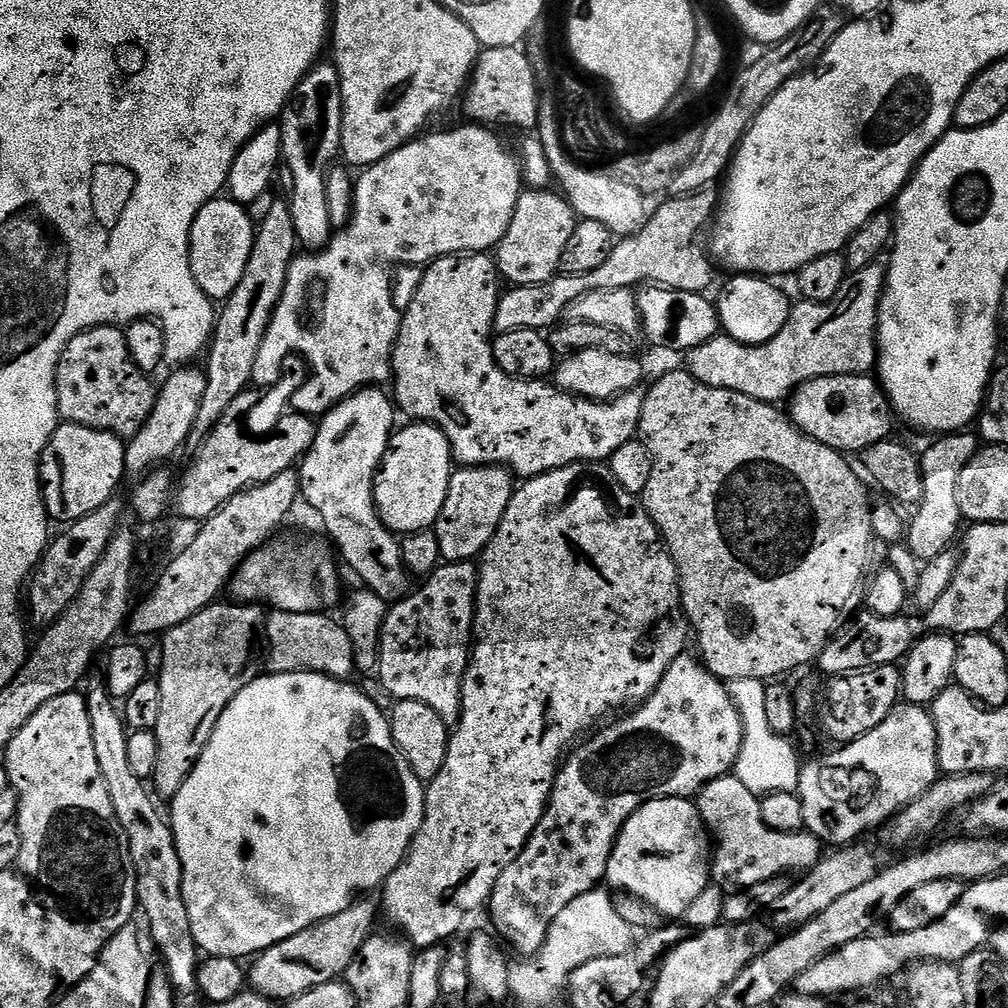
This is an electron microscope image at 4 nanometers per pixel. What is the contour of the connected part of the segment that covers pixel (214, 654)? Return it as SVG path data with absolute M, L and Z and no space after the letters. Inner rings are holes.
M252 602L227 603L211 604L209 608L194 614L186 622L163 633L164 665L158 673L162 690L162 711L158 717L158 726L154 730L158 742L158 758L151 778L157 797L171 798L178 794L178 790L182 790L182 782L186 782L186 778L194 770L202 750L206 750L218 726L218 718L222 718L226 706L244 689L245 684L249 680L255 680L261 671L262 664L256 661L256 647L262 644L265 609Z

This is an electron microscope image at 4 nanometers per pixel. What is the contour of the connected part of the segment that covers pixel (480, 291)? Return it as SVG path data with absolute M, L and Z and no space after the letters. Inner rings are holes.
M482 252L471 254L457 254L455 256L441 256L440 259L432 261L423 269L424 277L420 280L420 285L416 288L416 293L412 296L412 301L408 304L408 309L403 309L400 318L400 329L396 345L392 347L392 378L391 383L396 384L394 391L394 404L401 413L408 415L407 419L412 422L423 422L433 424L446 438L452 447L452 458L457 465L466 468L483 468L485 466L499 466L508 469L516 478L531 478L541 476L550 470L558 470L562 466L570 466L581 462L604 462L608 457L618 450L618 446L626 446L636 435L640 426L640 415L644 405L643 387L637 386L629 392L624 392L620 396L615 396L613 400L601 402L598 400L587 400L581 396L571 396L568 392L563 392L556 387L555 383L543 380L519 380L510 374L506 374L494 362L492 353L492 342L494 336L494 323L496 321L496 307L502 295L501 277L496 271L496 262L491 255Z

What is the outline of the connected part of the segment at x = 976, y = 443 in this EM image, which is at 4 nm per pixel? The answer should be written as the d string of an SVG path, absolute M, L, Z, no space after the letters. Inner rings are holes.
M961 430L941 435L925 452L919 453L922 470L922 498L915 505L916 512L906 524L906 547L920 559L927 562L938 558L938 554L949 551L961 535L962 517L958 506L958 478L962 470L975 458L982 447L982 441L975 431Z

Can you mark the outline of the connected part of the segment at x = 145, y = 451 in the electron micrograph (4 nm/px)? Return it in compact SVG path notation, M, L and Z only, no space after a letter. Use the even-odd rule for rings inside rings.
M184 366L177 367L169 374L168 381L159 385L156 405L150 418L146 418L136 435L127 441L124 449L125 473L132 475L133 472L136 478L143 477L157 466L163 465L160 463L170 459L180 447L187 445L207 384L205 369L200 366L195 368L189 370ZM192 370L193 372L188 372Z

